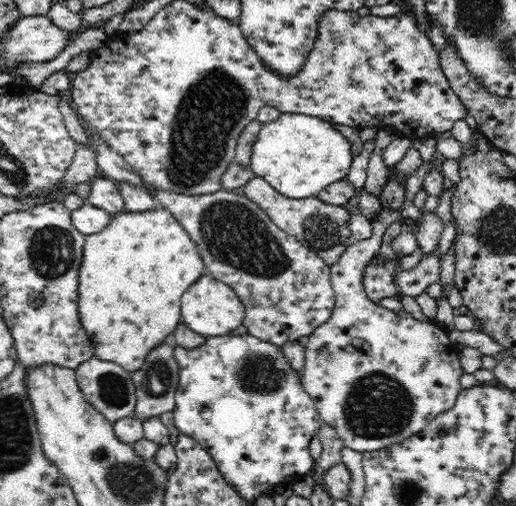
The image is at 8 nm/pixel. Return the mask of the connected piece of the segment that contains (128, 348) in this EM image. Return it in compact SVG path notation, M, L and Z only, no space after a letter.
M164 207L161 209L153 209L153 211L123 211L119 214L114 214L111 221L103 231L86 236L83 247L83 263L79 267L79 296L77 302L77 314L81 320L81 326L85 333L88 333L94 356L101 361L109 361L120 365L125 371L137 371L144 363L149 351L155 349L157 345L166 343L172 333L181 322L181 296L193 283L197 283L206 273L203 259L195 242L189 237L189 234L181 227L181 224L167 211Z

